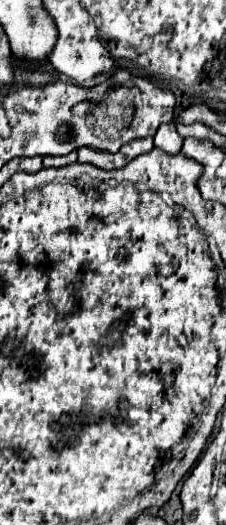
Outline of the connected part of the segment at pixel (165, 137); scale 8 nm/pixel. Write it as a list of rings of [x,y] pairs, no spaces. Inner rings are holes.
[[[168,122],[168,124],[162,124],[154,136],[154,146],[164,150],[164,152],[170,152],[170,154],[178,154],[180,148],[182,148],[182,138],[180,134],[176,132],[176,124],[174,122]]]

